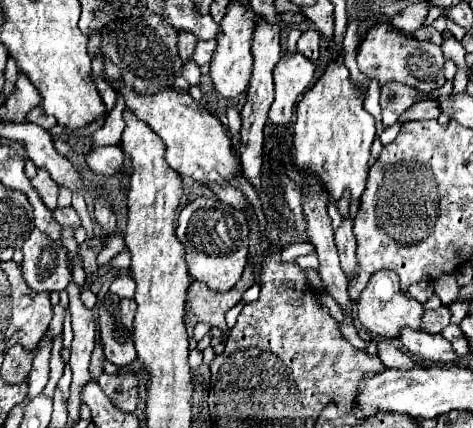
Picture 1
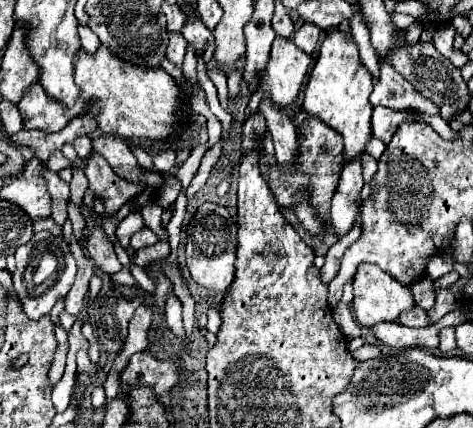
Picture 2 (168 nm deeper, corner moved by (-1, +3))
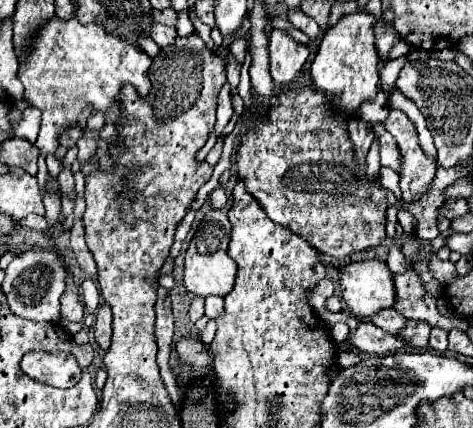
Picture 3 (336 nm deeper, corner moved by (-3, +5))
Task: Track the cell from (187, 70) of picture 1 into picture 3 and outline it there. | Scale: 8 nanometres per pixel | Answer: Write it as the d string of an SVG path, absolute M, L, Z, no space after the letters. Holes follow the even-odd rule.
M156 23L156 27L152 27L152 39L160 45L160 47L166 47L166 45L172 45L176 41L176 27L166 27L166 25L160 25Z

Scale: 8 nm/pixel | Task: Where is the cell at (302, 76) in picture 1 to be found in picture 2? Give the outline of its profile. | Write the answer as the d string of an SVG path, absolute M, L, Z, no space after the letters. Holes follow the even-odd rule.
M276 37L272 43L266 75L261 79L260 89L249 99L243 121L246 121L255 110L257 99L262 99L264 95L270 95L274 105L280 107L290 105L302 87L308 65L310 65L310 57L302 53L302 49L294 45L294 41Z

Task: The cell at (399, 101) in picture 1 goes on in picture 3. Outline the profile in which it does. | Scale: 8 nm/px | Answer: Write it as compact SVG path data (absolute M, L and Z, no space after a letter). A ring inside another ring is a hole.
M378 19L376 21L374 33L376 33L376 49L378 49L378 55L386 63L388 57L390 57L390 49L400 41L400 35L394 31L392 23L388 23L386 19Z

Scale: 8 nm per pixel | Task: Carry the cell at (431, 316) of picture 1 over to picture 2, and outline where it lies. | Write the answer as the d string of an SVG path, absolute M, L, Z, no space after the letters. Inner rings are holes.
M414 307L410 309L410 313L402 313L402 317L398 317L396 323L406 327L428 327L428 313L420 307Z

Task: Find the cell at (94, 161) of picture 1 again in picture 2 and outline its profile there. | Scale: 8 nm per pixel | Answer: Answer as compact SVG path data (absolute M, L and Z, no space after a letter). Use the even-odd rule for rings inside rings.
M84 135L84 137L76 137L72 145L74 145L74 149L76 149L78 157L88 159L88 157L92 155L92 139L90 139L88 135Z

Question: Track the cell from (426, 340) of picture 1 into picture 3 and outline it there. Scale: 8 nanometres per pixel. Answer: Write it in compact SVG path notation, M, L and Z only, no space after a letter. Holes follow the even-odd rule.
M370 321L360 323L356 333L350 337L352 347L366 351L366 353L396 353L402 351L402 347L408 347L408 341L402 339L400 335L392 335L380 327L376 327Z

